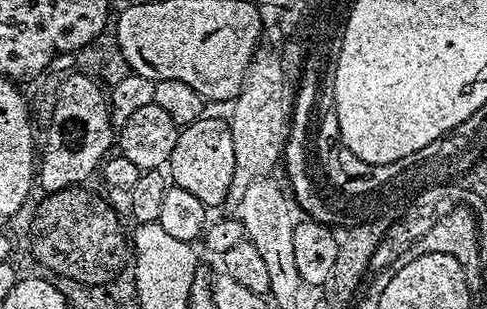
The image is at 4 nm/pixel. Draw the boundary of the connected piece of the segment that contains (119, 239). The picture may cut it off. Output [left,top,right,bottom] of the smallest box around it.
[29,187,129,286]

